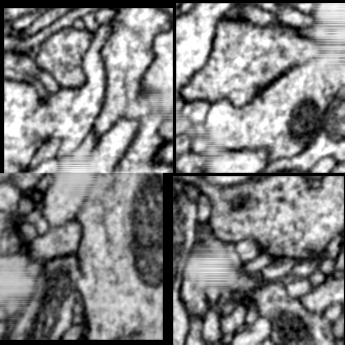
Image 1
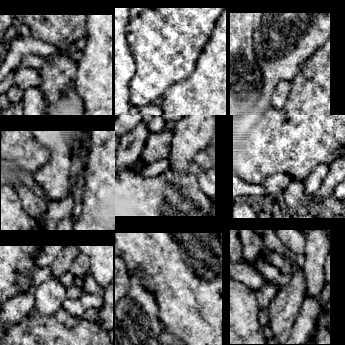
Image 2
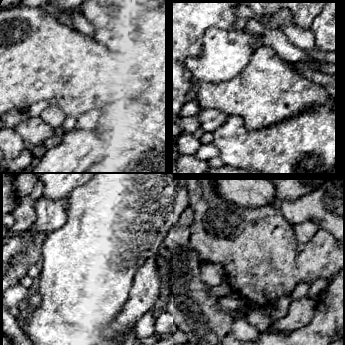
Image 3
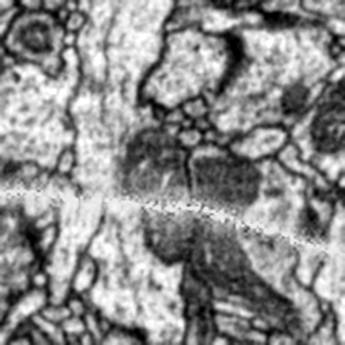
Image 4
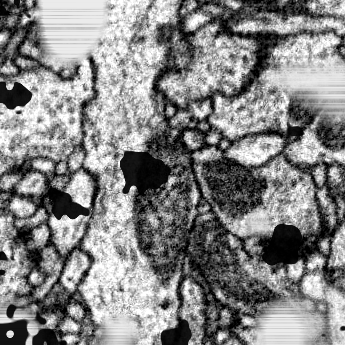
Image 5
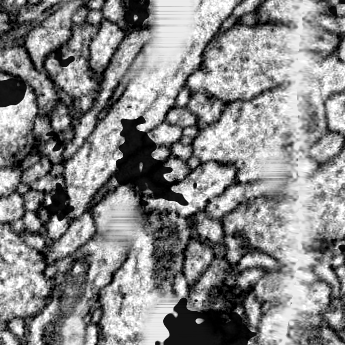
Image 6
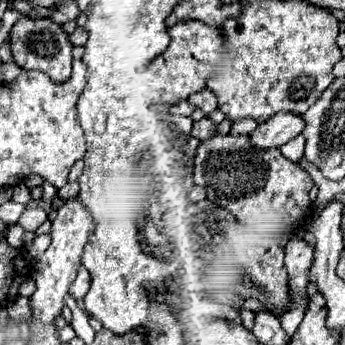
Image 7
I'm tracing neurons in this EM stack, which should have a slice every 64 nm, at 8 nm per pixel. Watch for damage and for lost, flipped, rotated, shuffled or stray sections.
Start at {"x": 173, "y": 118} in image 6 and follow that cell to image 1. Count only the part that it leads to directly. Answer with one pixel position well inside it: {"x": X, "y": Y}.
{"x": 196, "y": 112}

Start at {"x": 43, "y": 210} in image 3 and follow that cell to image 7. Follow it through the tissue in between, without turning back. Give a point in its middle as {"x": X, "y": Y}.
{"x": 81, "y": 285}

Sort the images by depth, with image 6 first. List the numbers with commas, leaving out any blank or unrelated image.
6, 2, 1, 3, 5, 4, 7

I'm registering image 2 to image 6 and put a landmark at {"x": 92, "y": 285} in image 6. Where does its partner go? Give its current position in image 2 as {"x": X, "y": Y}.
{"x": 151, "y": 306}

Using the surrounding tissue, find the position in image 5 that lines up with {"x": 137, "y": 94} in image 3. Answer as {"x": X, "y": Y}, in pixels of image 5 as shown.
{"x": 120, "y": 119}

